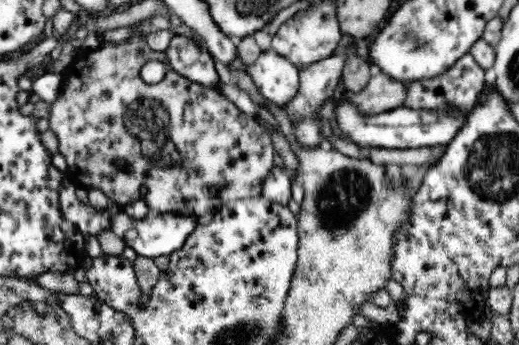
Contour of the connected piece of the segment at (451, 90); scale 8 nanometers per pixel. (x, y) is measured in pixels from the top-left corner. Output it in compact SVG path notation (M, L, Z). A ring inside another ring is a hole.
M466 53L461 59L458 59L458 62L450 70L447 70L439 77L412 83L402 83L407 87L407 95L406 102L401 107L424 109L425 111L441 111L441 113L458 109L461 113L470 114L486 83L485 70L478 66L470 53Z

